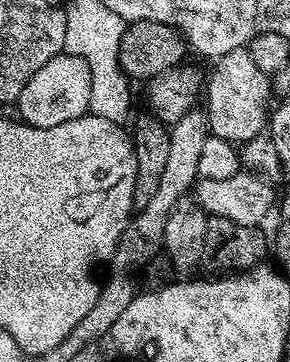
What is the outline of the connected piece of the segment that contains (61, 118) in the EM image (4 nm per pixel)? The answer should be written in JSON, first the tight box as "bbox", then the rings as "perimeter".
{"bbox":[17,53,91,128],"perimeter":[[[59,53],[35,72],[20,94],[17,105],[21,119],[28,126],[55,128],[69,120],[81,118],[88,113],[91,98],[90,69],[81,57]]]}

